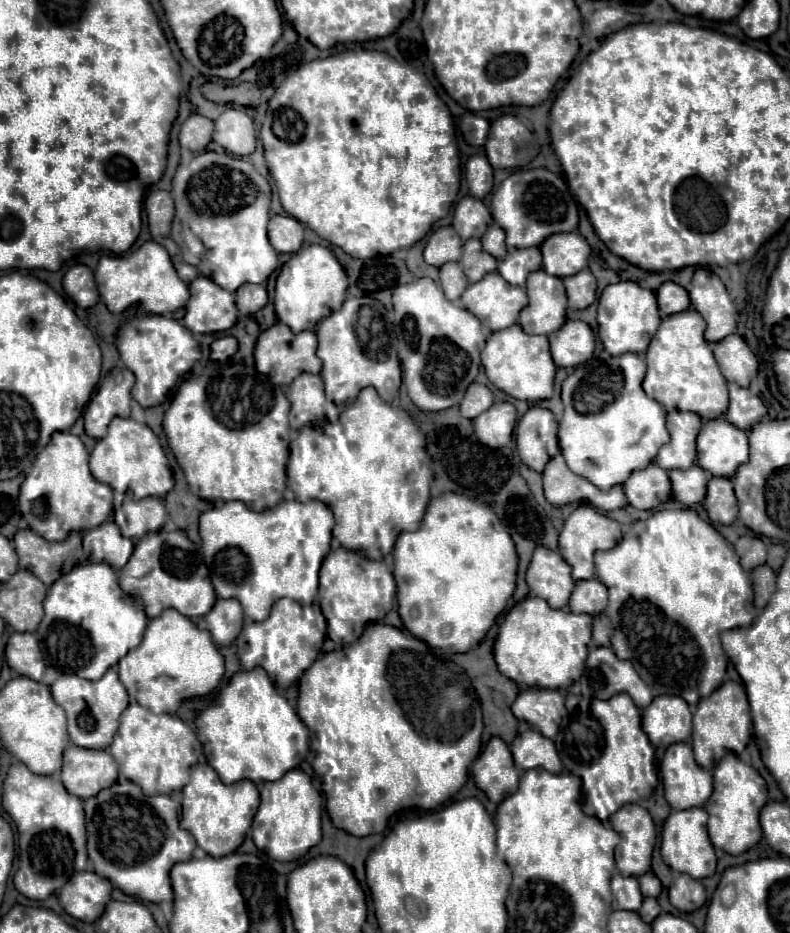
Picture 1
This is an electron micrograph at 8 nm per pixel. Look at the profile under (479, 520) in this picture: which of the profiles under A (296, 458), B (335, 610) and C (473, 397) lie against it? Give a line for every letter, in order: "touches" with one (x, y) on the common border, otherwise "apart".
A: touches (409, 530)
B: touches (395, 585)
C: apart

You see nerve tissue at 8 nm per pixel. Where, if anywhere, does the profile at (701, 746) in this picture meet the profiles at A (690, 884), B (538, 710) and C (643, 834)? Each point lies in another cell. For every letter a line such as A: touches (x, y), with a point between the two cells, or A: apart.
A: apart
B: apart
C: apart

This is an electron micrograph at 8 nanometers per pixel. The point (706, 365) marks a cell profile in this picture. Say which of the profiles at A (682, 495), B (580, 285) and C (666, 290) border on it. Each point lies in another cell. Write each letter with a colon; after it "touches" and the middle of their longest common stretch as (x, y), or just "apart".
A: apart
B: apart
C: touches (677, 312)

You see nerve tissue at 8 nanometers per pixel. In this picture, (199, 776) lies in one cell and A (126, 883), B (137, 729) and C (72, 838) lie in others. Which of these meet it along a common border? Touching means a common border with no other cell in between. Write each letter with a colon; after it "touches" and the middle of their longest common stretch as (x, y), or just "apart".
A: touches (191, 835)
B: touches (189, 776)
C: apart

